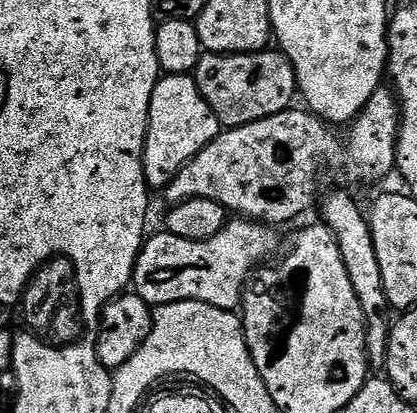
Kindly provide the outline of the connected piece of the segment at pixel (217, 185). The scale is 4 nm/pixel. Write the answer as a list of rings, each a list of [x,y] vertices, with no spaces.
[[[389,85],[379,86],[378,91],[364,104],[364,108],[354,121],[349,123],[346,143],[334,135],[335,127],[327,124],[322,118],[311,114],[309,109],[291,108],[284,112],[276,112],[276,116],[268,116],[264,120],[256,120],[252,124],[231,126],[223,129],[218,137],[213,138],[193,160],[180,168],[177,176],[167,184],[164,197],[170,206],[180,204],[184,200],[203,198],[216,200],[225,210],[243,218],[269,224],[278,228],[281,222],[290,222],[310,210],[319,201],[318,177],[325,166],[346,169],[346,178],[350,182],[378,182],[391,173],[395,173],[398,164],[398,128],[400,125],[400,107],[395,91]]]

